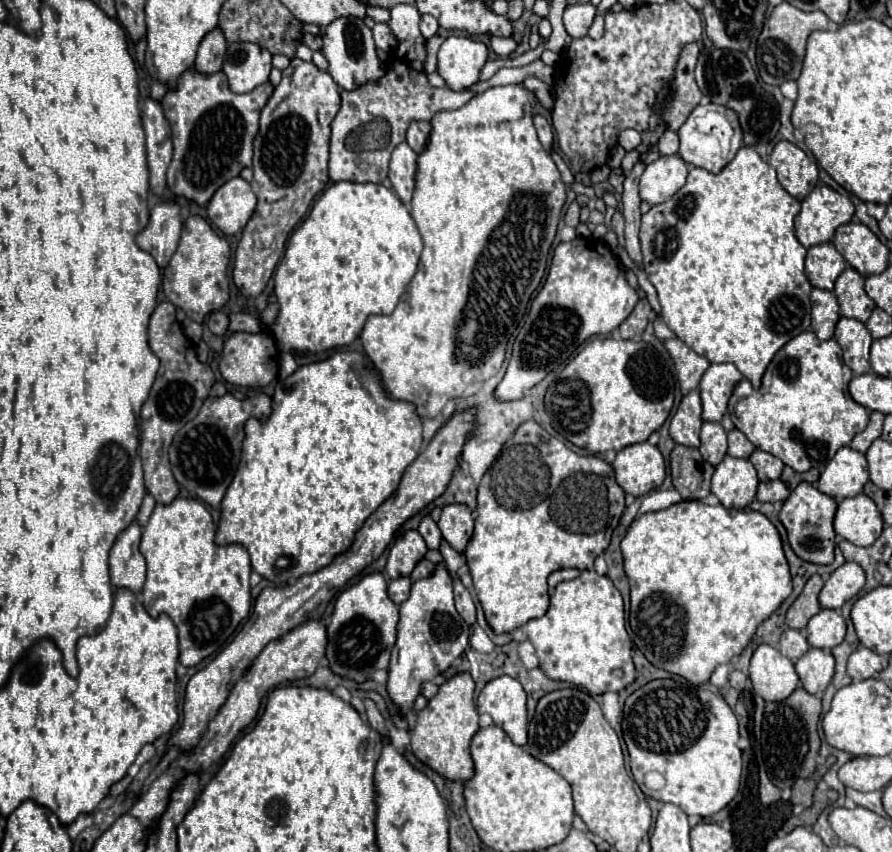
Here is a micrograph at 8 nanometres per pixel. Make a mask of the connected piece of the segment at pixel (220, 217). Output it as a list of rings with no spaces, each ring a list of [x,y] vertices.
[[[240,176],[226,182],[226,186],[220,186],[206,206],[212,224],[218,226],[226,236],[238,234],[252,218],[254,208],[256,196],[250,184]]]

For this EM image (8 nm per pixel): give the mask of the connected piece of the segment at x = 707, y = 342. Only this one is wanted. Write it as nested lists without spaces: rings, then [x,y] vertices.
[[[742,146],[738,150],[738,154],[734,156],[734,160],[720,172],[720,174],[710,174],[704,168],[692,168],[688,174],[688,182],[666,202],[656,204],[650,208],[648,214],[642,216],[642,228],[640,228],[640,244],[642,244],[642,256],[644,256],[644,270],[650,278],[650,282],[654,284],[656,292],[658,292],[658,300],[662,306],[662,320],[664,324],[686,344],[690,346],[696,354],[706,356],[712,364],[720,364],[720,362],[730,362],[734,364],[744,378],[748,378],[754,386],[754,390],[758,390],[764,370],[770,364],[770,360],[774,358],[774,354],[786,344],[790,342],[790,338],[810,330],[810,282],[804,274],[804,258],[806,258],[806,248],[798,242],[796,232],[794,232],[794,218],[800,212],[800,202],[796,198],[792,198],[776,180],[776,170],[766,164],[758,152],[752,146]]]

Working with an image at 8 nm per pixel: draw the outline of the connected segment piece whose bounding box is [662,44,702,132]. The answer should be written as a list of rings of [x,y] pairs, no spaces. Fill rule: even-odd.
[[[690,44],[686,50],[682,50],[680,60],[678,60],[678,70],[672,82],[674,88],[674,100],[670,104],[662,106],[662,118],[668,124],[668,130],[678,130],[690,112],[700,104],[702,92],[694,80],[694,68],[698,60],[698,46]]]

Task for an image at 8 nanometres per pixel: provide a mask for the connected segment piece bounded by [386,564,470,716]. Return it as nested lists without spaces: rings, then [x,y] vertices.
[[[438,564],[430,578],[416,580],[412,584],[410,598],[400,604],[398,640],[392,648],[386,690],[392,704],[402,716],[402,708],[414,708],[414,700],[420,696],[422,684],[442,674],[458,656],[464,654],[468,646],[468,636],[470,628],[466,626],[466,622],[462,622],[460,614],[454,608],[452,578],[448,570]]]

